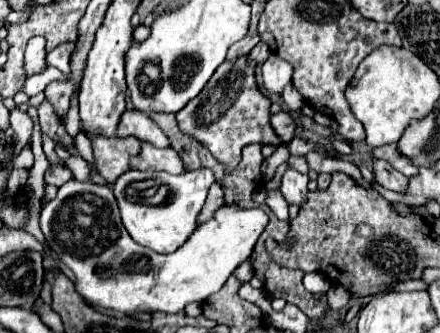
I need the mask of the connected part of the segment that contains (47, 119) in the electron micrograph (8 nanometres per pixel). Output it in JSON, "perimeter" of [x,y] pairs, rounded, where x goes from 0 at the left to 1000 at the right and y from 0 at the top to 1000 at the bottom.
{"perimeter":[[[98,300],[98,312],[84,324],[84,342],[89,342],[89,378],[93,378],[93,390],[98,390],[102,402],[111,402],[111,414],[139,414],[143,438],[157,444],[161,432],[152,426],[152,420],[157,420],[152,390],[148,390],[148,378],[143,378],[139,354],[125,342],[120,318],[116,318],[107,300]]]}

